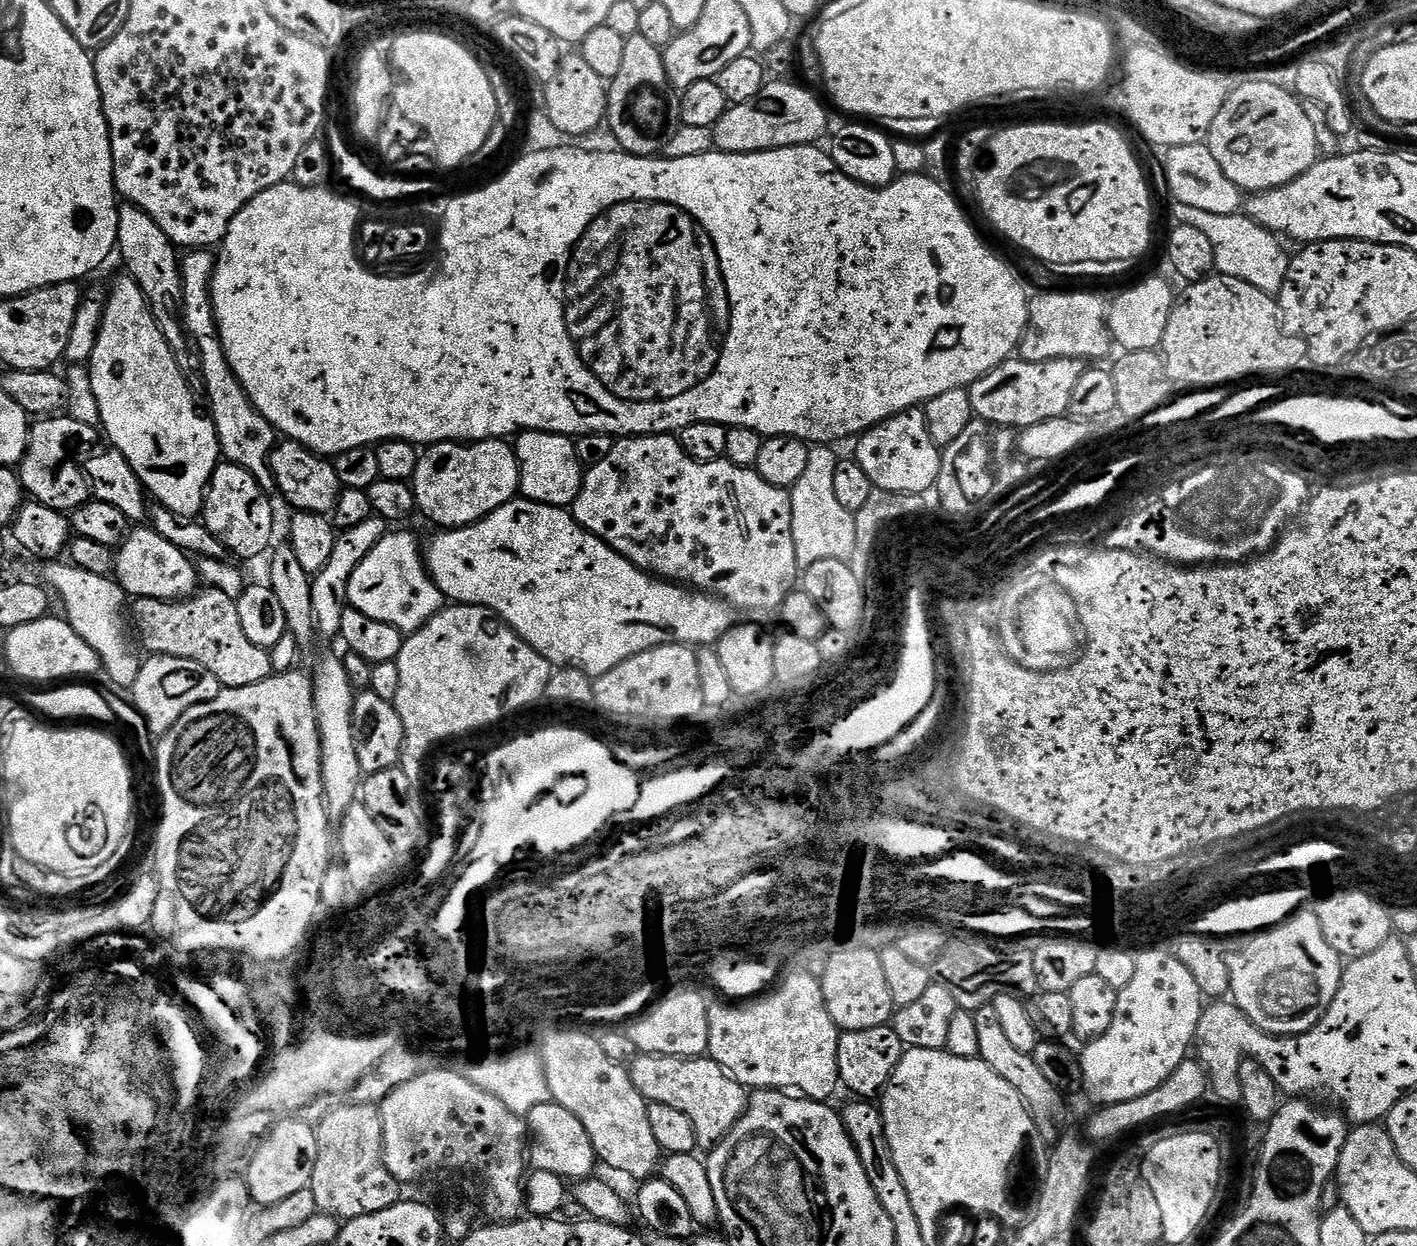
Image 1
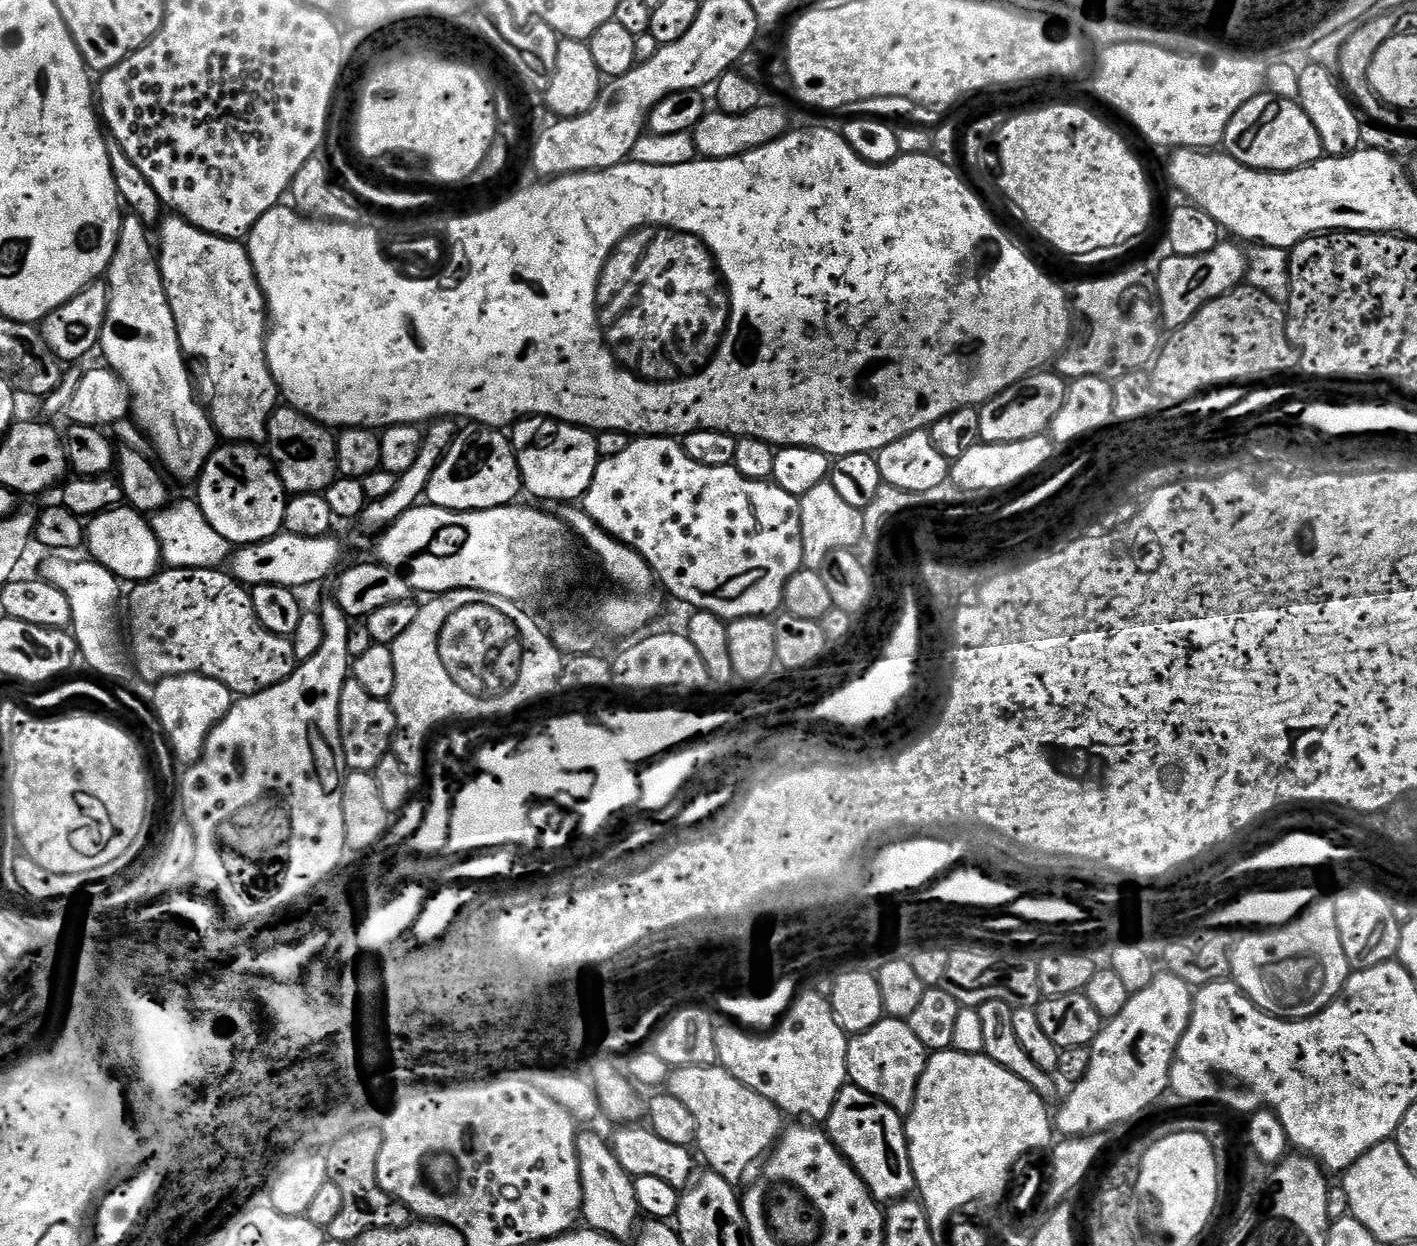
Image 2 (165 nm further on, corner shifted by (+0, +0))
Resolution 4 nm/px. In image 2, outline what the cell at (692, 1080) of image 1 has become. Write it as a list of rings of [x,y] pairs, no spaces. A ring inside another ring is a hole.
[[[716,1064],[672,1068],[666,1090],[694,1114],[695,1147],[700,1148],[699,1155],[702,1160],[704,1155],[707,1167],[722,1178],[739,1182],[747,1174],[748,1167],[755,1160],[763,1161],[780,1139],[780,1109]]]

